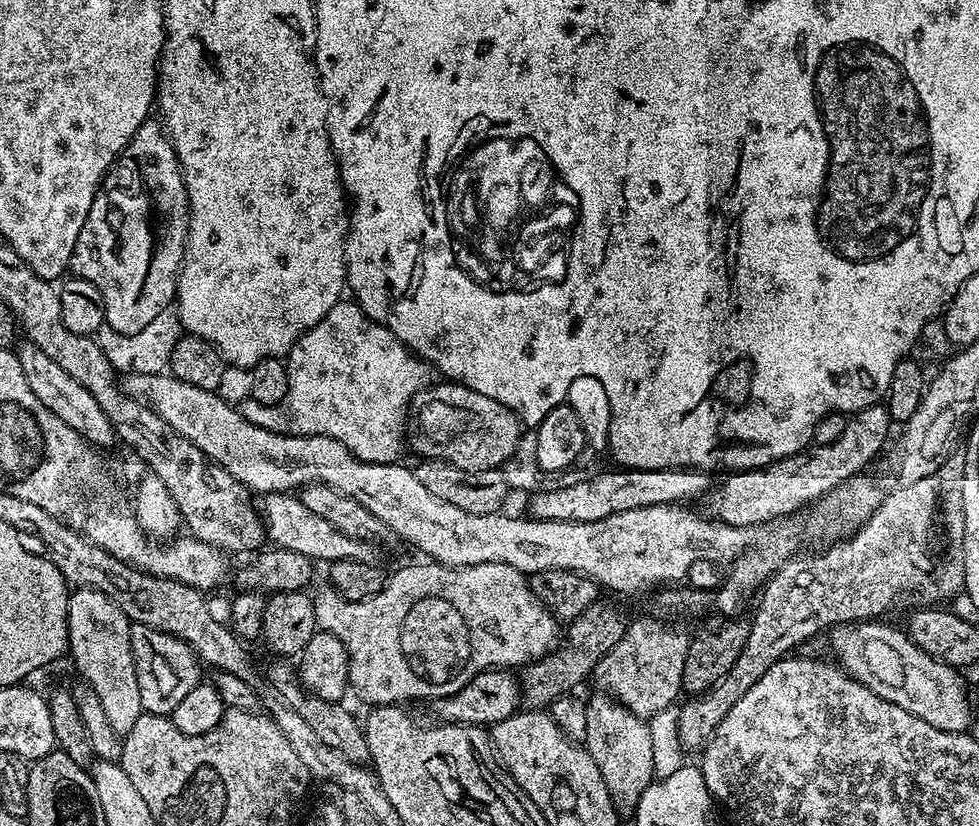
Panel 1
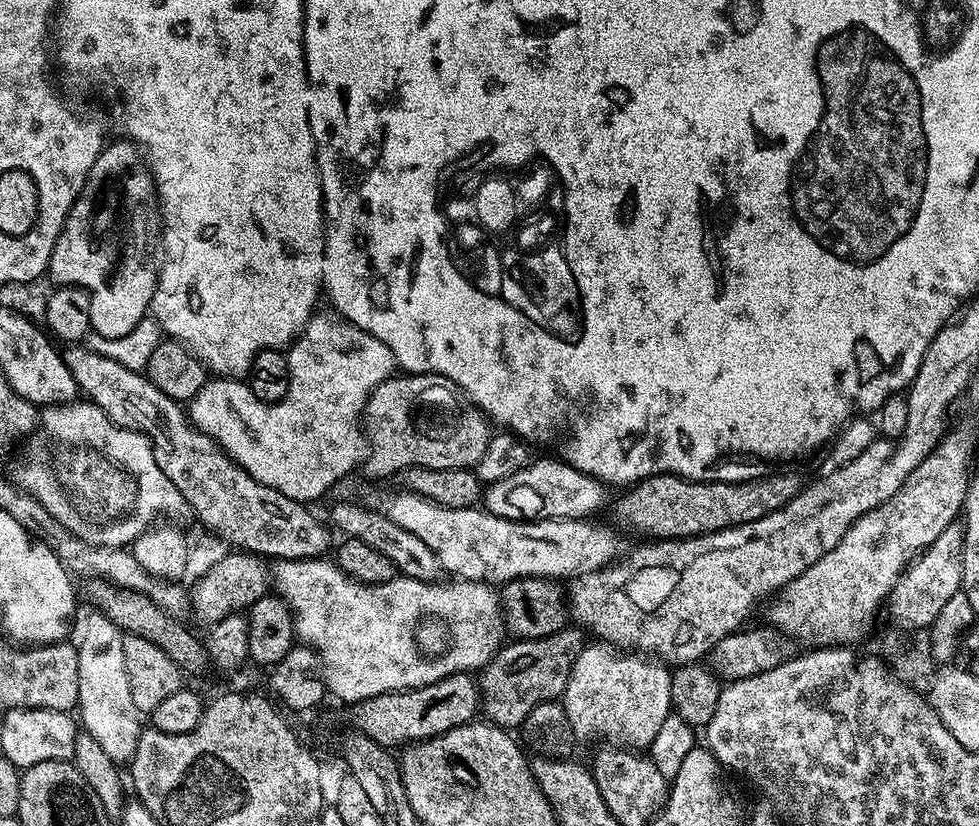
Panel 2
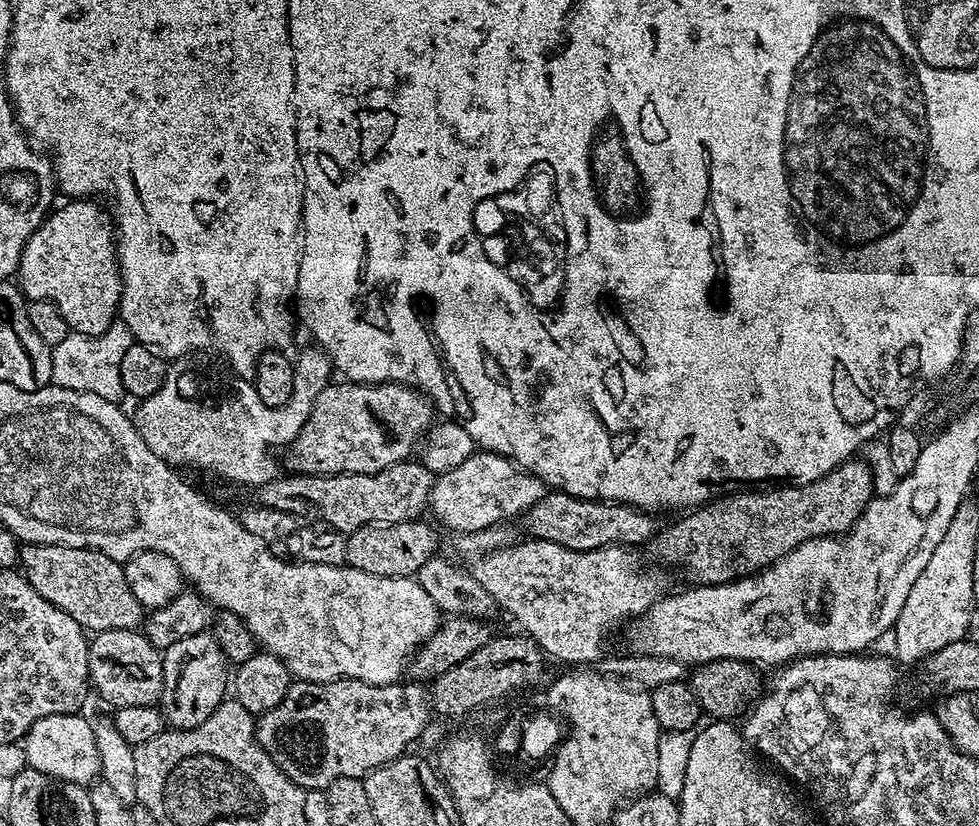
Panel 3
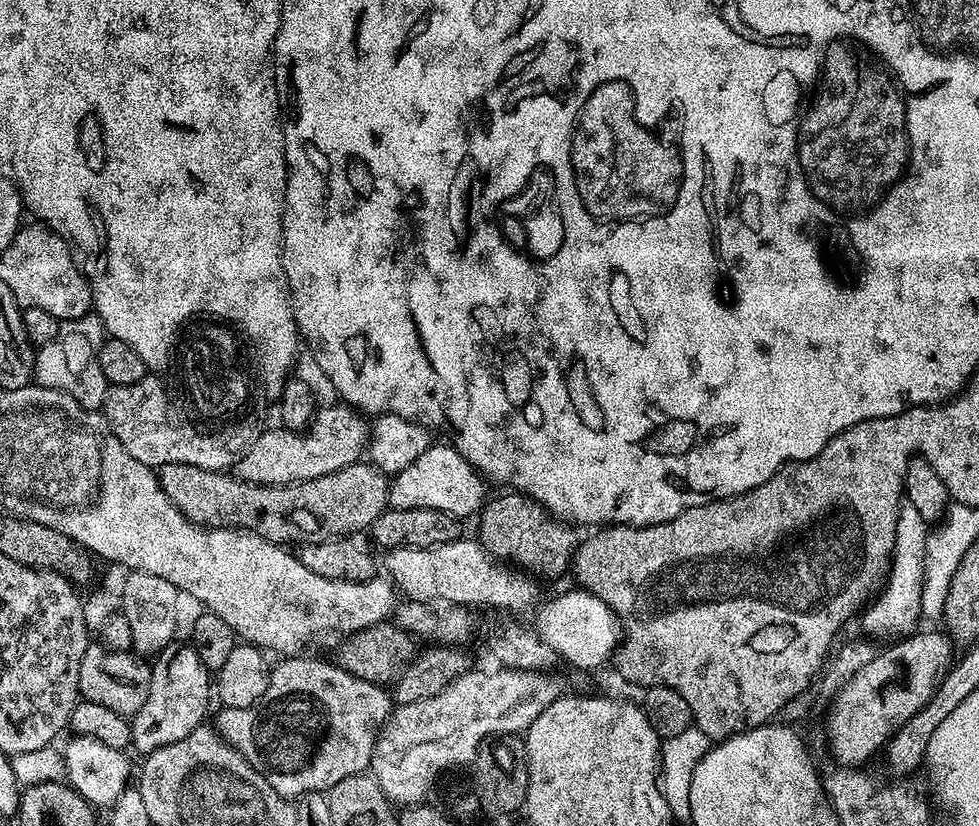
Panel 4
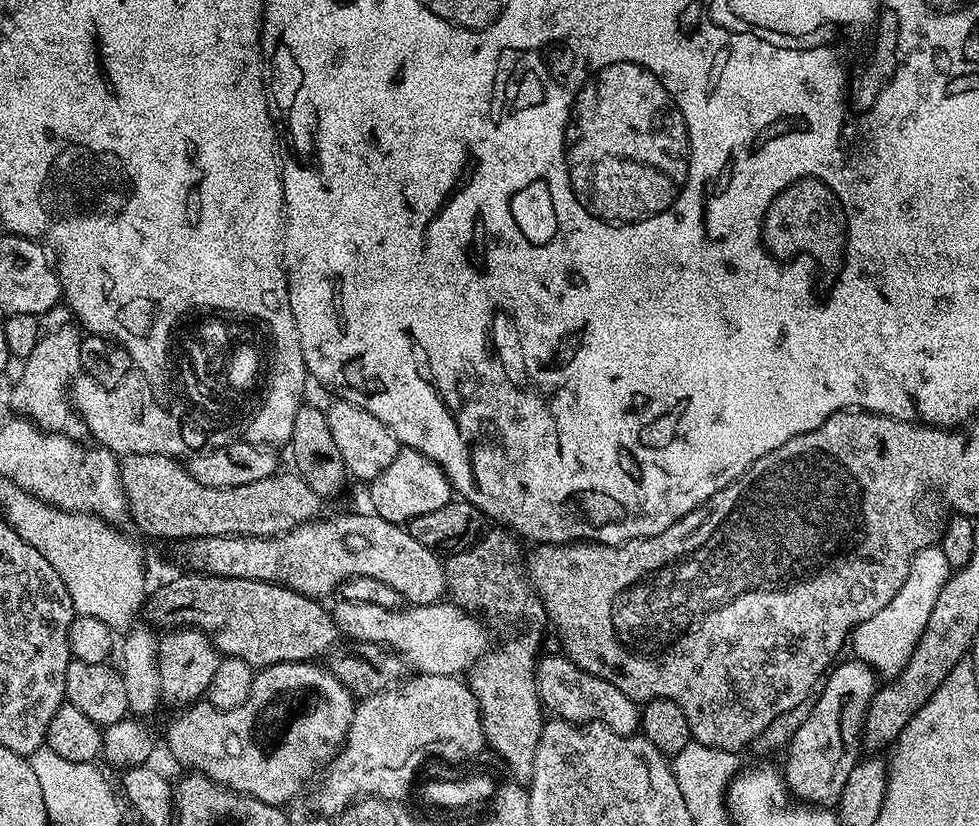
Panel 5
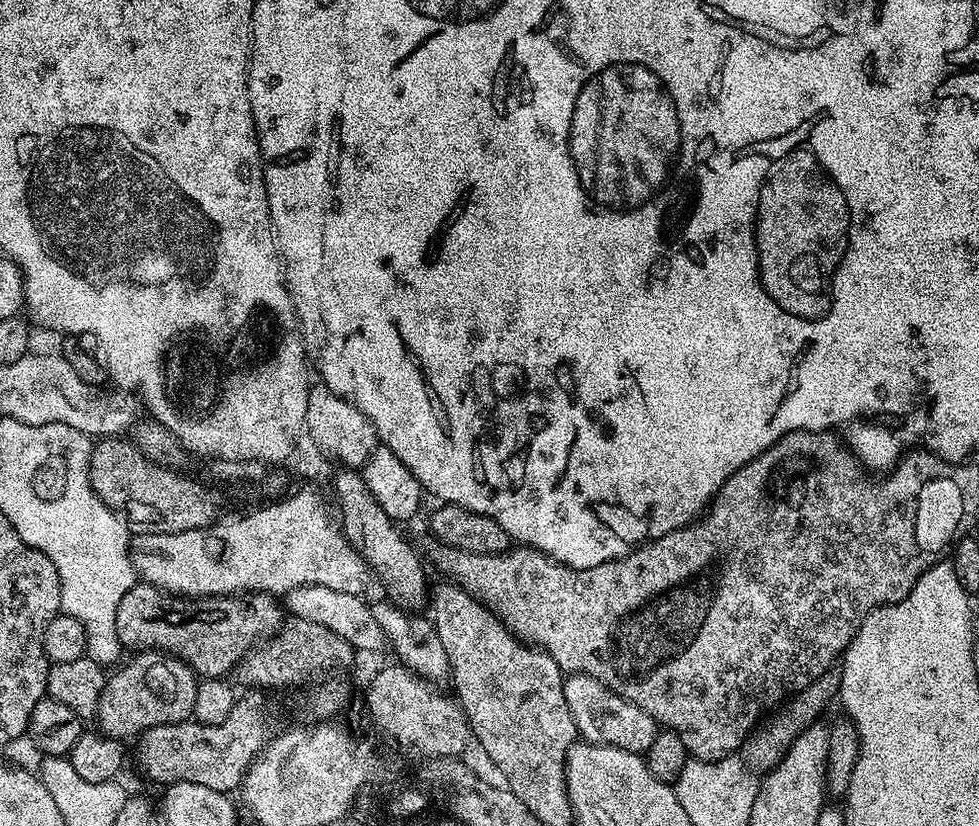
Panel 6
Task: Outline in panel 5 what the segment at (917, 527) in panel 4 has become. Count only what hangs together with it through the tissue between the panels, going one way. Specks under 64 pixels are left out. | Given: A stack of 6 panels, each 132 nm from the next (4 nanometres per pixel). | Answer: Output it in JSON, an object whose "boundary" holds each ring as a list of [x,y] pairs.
{"boundary":[[[929,546],[916,553],[910,566],[910,574],[906,574],[906,582],[902,582],[902,590],[894,594],[894,599],[874,618],[866,618],[852,630],[850,648],[854,651],[855,659],[863,664],[869,664],[873,672],[884,678],[895,678],[906,666],[910,654],[914,654],[920,636],[926,630],[926,622],[930,622],[930,612],[942,594],[942,586],[948,581],[950,569],[946,555],[939,546]]]}

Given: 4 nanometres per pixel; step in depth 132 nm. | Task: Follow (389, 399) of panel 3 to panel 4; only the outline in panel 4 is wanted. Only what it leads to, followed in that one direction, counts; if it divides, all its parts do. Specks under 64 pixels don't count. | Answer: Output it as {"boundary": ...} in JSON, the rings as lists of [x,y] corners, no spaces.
{"boundary":[[[340,402],[330,406],[319,407],[312,418],[307,430],[298,431],[277,426],[276,429],[265,429],[261,436],[253,443],[248,460],[244,460],[235,472],[235,475],[247,482],[256,485],[288,485],[310,481],[324,477],[326,474],[337,472],[348,465],[359,463],[367,453],[368,441],[371,440],[371,429],[367,419],[354,408]]]}

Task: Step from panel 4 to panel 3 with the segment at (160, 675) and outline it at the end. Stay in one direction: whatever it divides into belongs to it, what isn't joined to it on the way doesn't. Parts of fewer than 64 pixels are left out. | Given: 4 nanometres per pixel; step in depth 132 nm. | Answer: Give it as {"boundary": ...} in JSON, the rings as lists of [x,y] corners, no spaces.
{"boundary":[[[207,631],[192,634],[190,637],[181,638],[169,648],[163,649],[164,658],[164,689],[158,701],[158,707],[166,721],[167,727],[172,730],[197,728],[214,714],[218,705],[223,704],[226,693],[230,688],[230,661],[224,657],[224,652],[218,646],[216,637]]]}

